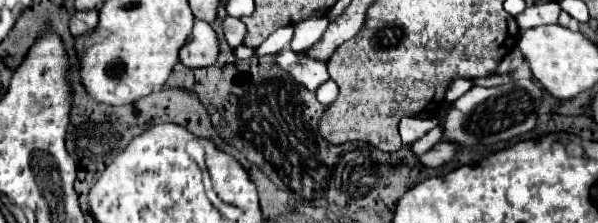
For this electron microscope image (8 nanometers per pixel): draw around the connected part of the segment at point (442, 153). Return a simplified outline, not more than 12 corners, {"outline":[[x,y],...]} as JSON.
{"outline":[[439,142],[423,156],[421,166],[437,168],[455,156],[455,146]]}

